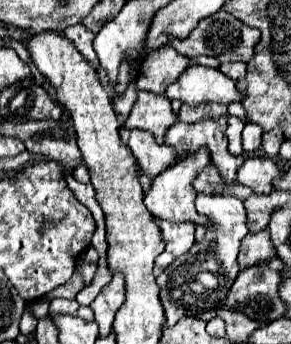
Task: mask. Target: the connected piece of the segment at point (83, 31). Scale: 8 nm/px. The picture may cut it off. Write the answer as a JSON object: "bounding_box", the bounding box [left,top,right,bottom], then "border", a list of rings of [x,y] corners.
{"bounding_box":[64,24,98,64],"border":[[[74,24],[74,26],[70,26],[70,28],[64,30],[64,36],[70,38],[70,42],[74,42],[76,50],[78,50],[80,54],[84,54],[84,58],[86,58],[88,62],[94,64],[94,62],[98,60],[94,48],[92,48],[92,40],[94,40],[95,35],[92,34],[88,28],[84,28],[82,24]]]}

